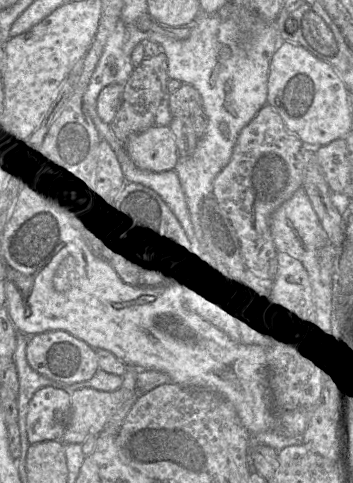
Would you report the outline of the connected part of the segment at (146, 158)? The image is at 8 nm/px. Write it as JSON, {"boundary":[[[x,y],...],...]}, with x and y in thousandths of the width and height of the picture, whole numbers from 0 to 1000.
{"boundary":[[[433,259],[354,294],[357,313],[399,352],[465,356],[493,352],[507,317],[479,261]]]}

